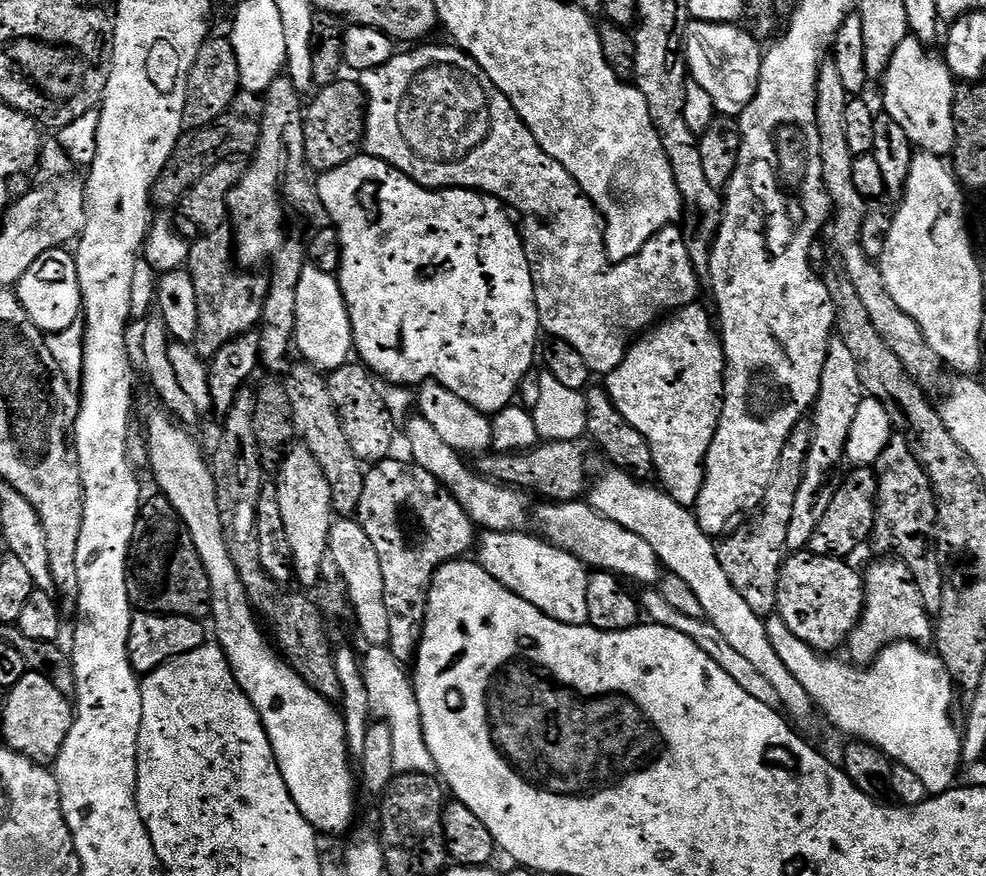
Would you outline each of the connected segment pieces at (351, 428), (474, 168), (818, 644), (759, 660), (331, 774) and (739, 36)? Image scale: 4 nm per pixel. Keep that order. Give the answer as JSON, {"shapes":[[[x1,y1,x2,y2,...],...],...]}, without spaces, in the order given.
{"shapes":[[[347,362,341,368,327,373,326,379,330,398,334,398,334,406,340,415,342,430,346,430,346,442,350,442,350,450,365,465,379,464,393,455,392,443,396,440,398,424,386,410,381,396,377,395,373,382,373,373,360,362]],[[428,46,413,47,416,48,413,52,393,55,382,66,359,73,358,83,366,101,363,151,398,169,416,184,426,180,428,174,432,182,428,166,424,168,424,164,416,160,408,160,410,152,398,136,394,108,388,106,396,106,396,98,400,98,398,94,404,94,416,70,436,62,456,64,452,70,458,70,460,62,460,70,464,70,464,92,468,96,480,96,480,100,488,104,488,110,494,110,494,128,498,128,492,136,494,148,482,148,466,162,468,188,472,192,493,196,518,217,528,265,532,267,541,329,548,332,551,339,570,342,570,346,582,354,592,373,614,371,624,361,624,355,637,334,651,329,661,318,688,304,697,303,698,274,690,262,685,233,680,233,676,226,663,228,646,242,646,246,642,246,637,256,621,264,611,263,604,245,600,213,566,168,560,162,554,162,554,158,538,146,534,134,524,125,524,119,516,113,510,98,506,98,490,78,486,78,474,58,459,48,424,47]],[[805,550,791,553,780,565,775,615,780,616,782,622,786,622,788,629,797,638,821,654,835,653,832,652,835,648,843,649,848,637,856,629,860,615,864,613,864,577,848,564,851,563,847,559,835,560,832,556,814,556]],[[609,471,602,473,597,480,595,477,591,485,590,503,595,512,610,518,610,522,618,522,618,526,626,526,626,530,634,530,638,538,646,538,646,542,654,546,654,554,660,559,661,565,671,575,682,578,690,590,694,590,698,602,702,602,704,617,712,623,714,630,718,630,718,634,722,634,722,638,726,638,726,642,730,642,738,654,743,654,750,661,750,666,754,666,754,670,758,670,758,674,770,682,770,686,774,686,780,699,779,707,793,721,810,719,814,713,810,694,802,690,802,682,798,682,798,678,786,670,782,658,778,658,774,646,770,646,765,617,754,614,742,594,730,586,730,578,726,578,726,570,722,570,722,562,718,562,713,537,707,536,698,526,695,515,674,502,667,492,659,487,651,488,651,483,636,480,628,472]],[[159,411,149,418,148,428,146,427,150,476,156,479,157,486,164,491,161,492,163,499,170,501,184,525,190,530,194,550,198,550,202,566,206,566,206,578,210,578,212,595,210,621,212,620,213,626,216,627,215,643,219,644,224,652,238,686,244,691,246,698,250,698,254,710,260,715,262,726,268,731,268,741,280,767,282,778,286,782,286,790,290,790,290,798,294,798,294,806,298,806,302,818,306,818,306,822,310,822,317,833,347,833,353,827,352,815,356,812,356,796,352,793,354,760,351,760,353,757,348,747,348,731,341,709,333,701,322,698,322,694,310,690,310,686,306,686,304,679,270,643,265,629,258,623,256,609,248,600,246,586,242,586,242,578,238,578,238,569,230,559,230,550,226,550,226,534,222,530,222,518,218,514,218,498,209,461,200,453,199,446,192,441,192,436,188,433,191,431,177,423,167,411]],[[689,21,685,32,685,56,689,75,702,86,719,115,739,117,757,92,763,51,759,41,750,38,747,29,730,24]]]}

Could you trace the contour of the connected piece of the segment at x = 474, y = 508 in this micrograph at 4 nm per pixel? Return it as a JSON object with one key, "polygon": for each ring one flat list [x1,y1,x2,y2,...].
{"polygon":[[413,415,407,421,406,427,408,427,408,448,412,451,411,463,434,474,440,485,452,493,458,506,466,510,466,514,477,529,484,532,522,532,529,527,528,492,512,488,508,484,496,484,493,480,487,480,485,476,480,475,473,465,471,468,470,465,464,464,465,457,450,446,446,446,446,442,442,442,442,437,433,430,430,422,426,422,424,416]]}

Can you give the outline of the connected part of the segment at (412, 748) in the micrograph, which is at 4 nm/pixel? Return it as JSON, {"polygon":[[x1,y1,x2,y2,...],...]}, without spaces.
{"polygon":[[387,646,369,647,368,653,362,656,366,694,370,694,370,706,373,717,377,721,390,726,394,738,394,766,397,773,417,772,433,775,436,772,434,758,430,758,430,750,426,746,426,738,422,734,422,718,418,710,416,692,405,665,394,658]]}

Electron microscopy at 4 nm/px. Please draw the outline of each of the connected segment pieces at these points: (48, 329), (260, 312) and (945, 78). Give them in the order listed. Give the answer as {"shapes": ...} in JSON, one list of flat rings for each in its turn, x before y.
{"shapes":[[[64,248,46,250,46,254,42,254,42,258,37,258,34,266,30,266,26,274,22,274,20,283,15,285,14,291,34,326,38,326,45,334,64,331,72,322,81,319,82,305,76,258,71,251]],[[231,227,207,229,191,241,186,271,192,275,198,298,198,330,194,347,201,358,210,358,234,338,253,331,263,321,268,280,260,274,238,270]],[[911,34,902,42,902,46,898,46,898,50,894,52,894,58,890,58,890,66,882,77,882,83,884,83,883,111,890,118,894,118,894,122,898,122,898,126,902,126,902,130,906,130,906,138,910,138,912,145,919,151,944,158,947,157,947,152,949,155,956,146,954,102,958,84,952,71,948,69,947,63,939,55,931,56,928,52,931,51,917,36]]]}

